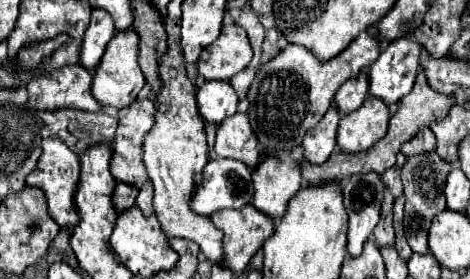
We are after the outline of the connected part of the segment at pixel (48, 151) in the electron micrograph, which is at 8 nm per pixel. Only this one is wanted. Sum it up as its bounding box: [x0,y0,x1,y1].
[27,136,79,228]

